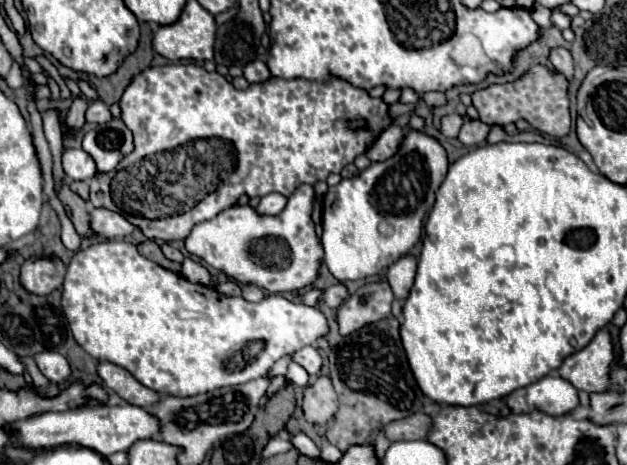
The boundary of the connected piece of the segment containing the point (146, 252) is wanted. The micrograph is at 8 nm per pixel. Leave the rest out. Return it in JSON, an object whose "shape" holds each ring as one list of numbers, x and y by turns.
{"shape":[[148,240,148,246,144,246,144,244,140,246,140,244,138,244,138,248,140,248,140,254,142,254,142,256,146,256,146,258,152,260,152,262,156,262,158,266,162,266,162,268,166,268,166,270,172,270,172,272,178,272,178,270,180,270,180,264,168,260,168,258,162,254,160,246,158,246,154,240]]}

